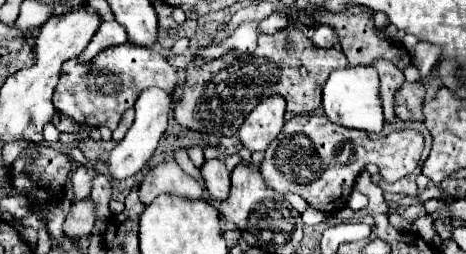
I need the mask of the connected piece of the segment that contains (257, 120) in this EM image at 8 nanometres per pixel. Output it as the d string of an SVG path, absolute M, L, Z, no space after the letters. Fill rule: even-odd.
M280 95L264 99L240 125L238 137L248 151L266 151L284 125L286 101Z

